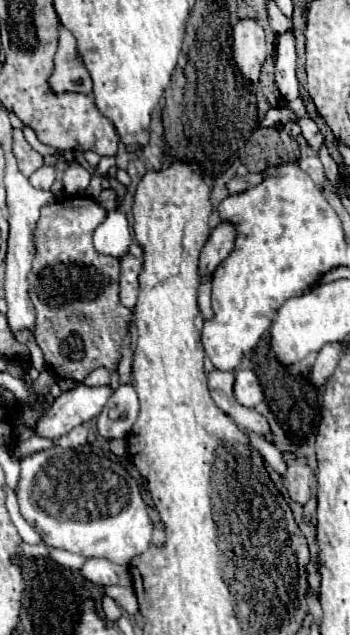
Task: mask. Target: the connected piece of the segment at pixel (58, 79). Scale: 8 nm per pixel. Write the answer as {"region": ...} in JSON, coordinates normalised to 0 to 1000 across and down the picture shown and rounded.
{"region":[[[169,41],[169,76],[157,85],[151,117],[134,126],[134,132],[151,148],[180,145],[260,148],[260,120],[220,79],[220,63],[180,41]]]}

